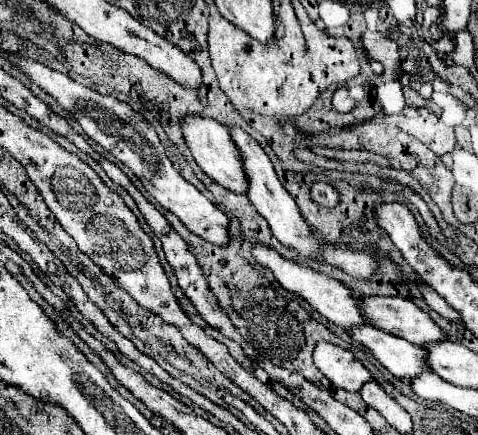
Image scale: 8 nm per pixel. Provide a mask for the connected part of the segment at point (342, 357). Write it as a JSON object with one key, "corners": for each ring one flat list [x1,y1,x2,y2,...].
{"corners":[[320,341,314,349,314,365,332,381,334,387,346,391,360,391,364,383,372,381,372,373,348,351,338,345]]}

